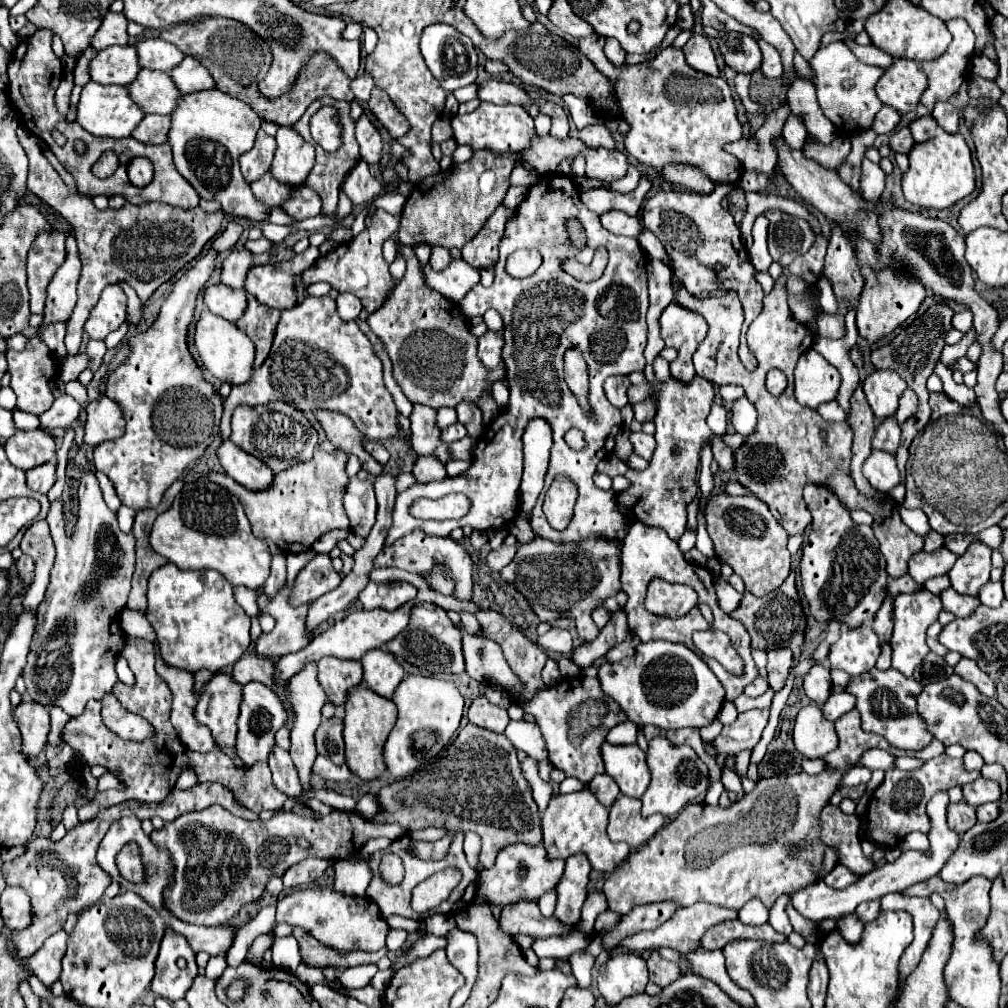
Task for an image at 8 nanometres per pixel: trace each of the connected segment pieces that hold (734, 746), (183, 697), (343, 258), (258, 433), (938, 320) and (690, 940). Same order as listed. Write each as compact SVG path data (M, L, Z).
M753 709L753 711L741 713L735 723L725 725L723 731L719 733L719 737L713 741L713 745L717 745L719 765L725 765L725 757L729 753L737 755L743 749L753 749L759 743L768 719L769 711L767 709Z
M155 643L155 671L161 679L167 681L171 695L173 695L173 705L171 705L171 723L175 731L179 733L181 741L193 749L193 751L211 751L217 745L213 745L213 737L209 729L197 723L193 717L193 709L197 705L197 697L193 691L193 675L185 669L177 669L167 665L161 655L159 655L159 645Z
M377 209L371 217L371 227L367 227L355 239L339 245L329 255L319 257L317 263L303 273L303 283L311 285L311 283L317 283L317 281L327 281L333 289L337 289L341 293L347 291L347 293L357 295L361 299L363 307L369 313L373 313L375 309L381 307L385 297L389 297L389 291L391 291L391 285L393 285L389 265L381 255L381 245L383 245L385 239L389 239L393 233L397 233L399 219L401 219L399 215L391 215L383 209Z
M281 401L257 405L257 407L239 405L233 411L231 429L233 429L231 441L235 445L239 445L243 451L261 459L265 465L269 465L273 469L273 473L281 473L297 463L309 461L317 447L315 427L303 417L301 411L297 411L291 405L281 403Z
M939 301L935 305L931 305L925 315L917 317L907 329L903 329L889 345L883 345L881 349L875 349L871 353L871 363L875 365L875 369L895 369L899 373L901 379L907 381L907 385L917 393L919 397L919 411L913 419L909 419L905 425L901 425L901 431L903 431L903 437L901 437L901 445L895 453L895 459L897 459L897 467L901 471L901 477L903 477L903 483L905 483L905 463L907 463L907 457L909 457L909 445L911 441L915 439L915 435L927 425L929 417L931 417L931 409L929 409L929 391L925 387L927 383L927 377L933 373L933 367L935 367L935 361L939 359L941 355L941 349L943 349L943 337L945 337L945 331L951 329L951 317L953 317L953 311L947 307L947 303Z
M695 903L695 905L689 905L689 907L681 907L677 909L677 913L665 921L665 925L653 929L653 931L639 931L631 937L625 937L617 947L623 947L623 949L629 949L629 951L635 951L635 953L643 953L643 951L653 951L653 949L659 949L659 947L671 947L679 953L683 951L693 951L699 947L699 939L701 939L701 933L705 933L705 929L721 923L721 921L727 921L727 919L735 919L737 913L735 909L727 909L727 907L719 907L719 905L711 905L711 903Z

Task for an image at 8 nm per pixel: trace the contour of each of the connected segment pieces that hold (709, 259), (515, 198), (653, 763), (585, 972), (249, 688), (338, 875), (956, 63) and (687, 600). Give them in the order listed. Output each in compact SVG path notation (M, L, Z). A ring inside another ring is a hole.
M716 183L715 191L709 195L697 195L697 193L677 193L677 191L661 191L655 197L651 197L645 207L641 221L645 229L657 235L657 239L663 243L665 251L669 253L673 261L673 271L679 281L683 281L685 289L691 295L727 289L735 291L741 297L744 311L744 322L740 335L739 358L743 365L750 371L756 369L758 362L751 353L746 340L746 333L751 321L761 313L763 309L763 289L757 281L753 281L753 265L749 261L747 249L741 243L741 233L727 209L723 209L721 199L729 195L731 185L729 183Z
M509 187L503 205L509 207L509 209L517 209L517 205L519 205L525 197L527 197L527 187Z
M657 736L649 743L647 765L649 765L653 777L651 777L651 783L649 783L647 791L645 791L645 795L641 797L641 801L643 801L643 817L649 817L653 813L661 813L665 817L675 817L691 799L695 799L697 795L701 795L707 789L709 769L688 745L683 744L676 747L665 736ZM682 762L683 767L687 767L687 769L683 769L683 771L687 771L687 777L678 777L678 767Z
M583 951L573 953L568 961L570 963L572 973L577 979L578 986L582 989L591 985L591 970L595 963L595 957Z
M255 681L243 687L243 703L237 721L237 745L235 745L237 755L243 761L243 769L249 769L259 761L267 761L271 749L275 747L275 733L285 725L287 709L271 689L265 689L265 685Z
M339 861L335 865L335 889L341 893L363 895L371 879L373 879L373 871L365 861L357 861L357 863Z
M949 19L945 25L953 35L949 49L943 57L921 63L929 79L929 87L923 93L921 103L929 111L937 101L949 101L949 97L959 91L961 83L967 79L965 69L975 51L975 33L965 19Z
M651 581L647 589L645 607L651 613L665 617L683 617L697 605L697 593L687 585L669 585L665 581Z

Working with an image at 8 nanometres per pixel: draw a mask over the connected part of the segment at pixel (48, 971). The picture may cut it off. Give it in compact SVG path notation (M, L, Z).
M61 929L53 937L45 941L45 945L29 959L25 959L27 969L39 977L39 981L51 989L51 985L59 979L61 975L61 959L65 955L65 943L67 943L67 933Z

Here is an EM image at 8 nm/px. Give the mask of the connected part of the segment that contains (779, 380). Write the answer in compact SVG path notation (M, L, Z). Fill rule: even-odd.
M771 369L771 371L767 373L767 391L769 391L771 395L781 395L781 393L785 391L785 387L787 387L787 379L785 379L783 371Z

